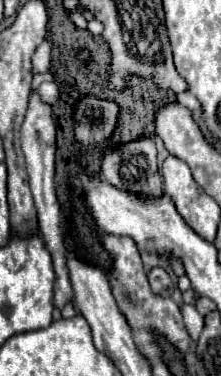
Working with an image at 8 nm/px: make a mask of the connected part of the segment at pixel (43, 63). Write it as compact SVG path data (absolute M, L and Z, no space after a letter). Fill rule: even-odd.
M43 41L33 55L33 71L41 73L41 71L47 71L49 67L51 67L51 43Z

